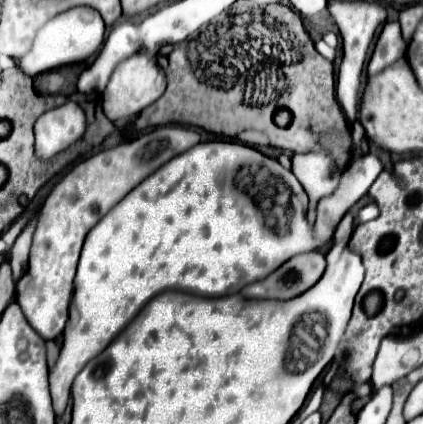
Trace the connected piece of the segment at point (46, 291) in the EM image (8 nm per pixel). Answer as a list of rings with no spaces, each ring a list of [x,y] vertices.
[[[179,125],[157,127],[131,143],[121,143],[77,163],[47,195],[37,223],[29,269],[17,283],[17,303],[29,325],[43,339],[57,339],[69,317],[73,277],[89,229],[155,169],[199,143],[199,133]]]

